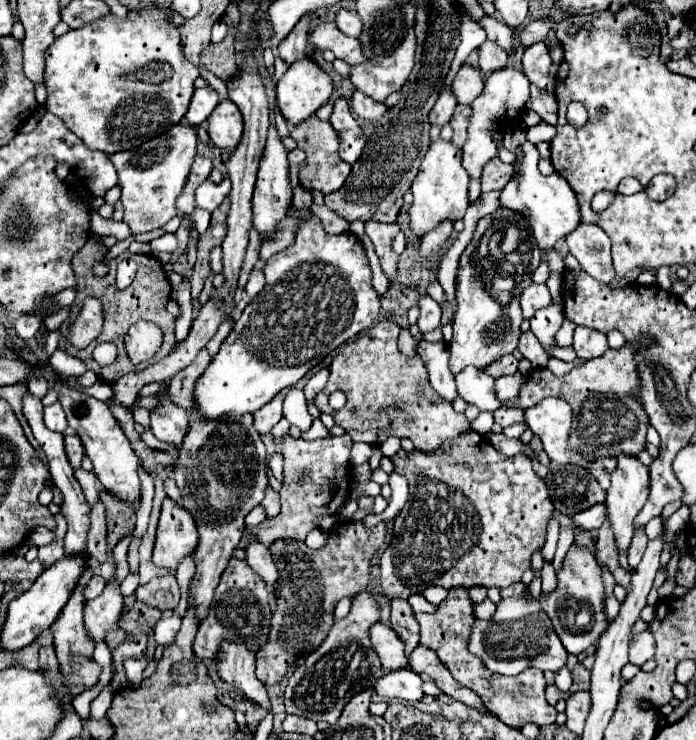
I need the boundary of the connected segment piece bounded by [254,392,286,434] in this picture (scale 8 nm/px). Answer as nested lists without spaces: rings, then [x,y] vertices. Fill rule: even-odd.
[[[280,392],[278,396],[274,396],[274,400],[270,400],[270,404],[264,404],[258,412],[254,412],[254,428],[260,434],[268,434],[270,428],[282,418],[282,400],[284,400],[286,392]]]

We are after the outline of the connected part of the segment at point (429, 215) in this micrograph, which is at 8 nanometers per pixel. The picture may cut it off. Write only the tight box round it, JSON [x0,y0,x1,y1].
[410,140,470,236]

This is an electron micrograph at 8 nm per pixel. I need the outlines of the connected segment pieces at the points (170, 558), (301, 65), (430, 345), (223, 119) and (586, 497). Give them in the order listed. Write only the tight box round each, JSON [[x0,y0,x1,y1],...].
[[154,498,198,570],[278,60,332,126],[416,340,456,400],[208,100,242,148],[544,464,606,516]]

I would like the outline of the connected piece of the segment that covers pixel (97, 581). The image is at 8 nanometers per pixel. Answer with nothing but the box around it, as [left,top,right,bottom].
[84,576,106,600]

